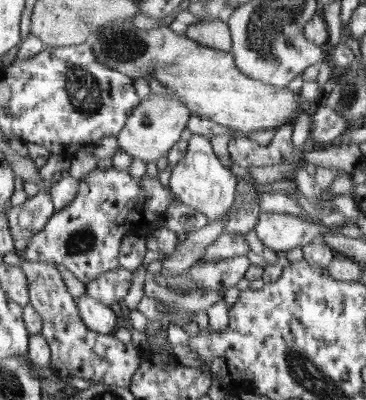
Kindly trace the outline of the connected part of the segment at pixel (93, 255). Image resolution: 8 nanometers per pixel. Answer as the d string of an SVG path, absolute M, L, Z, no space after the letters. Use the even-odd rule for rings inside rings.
M111 166L105 169L95 169L80 180L78 197L66 209L56 212L43 230L33 234L29 246L25 248L23 257L20 259L43 261L51 265L59 263L86 285L97 280L102 274L119 268L123 238L129 234L147 237L151 229L163 225L165 211L174 201L179 201L179 199L174 195L169 184L167 187L163 185L160 175L149 177L145 174L139 180L135 180L129 175L128 169L118 171Z

